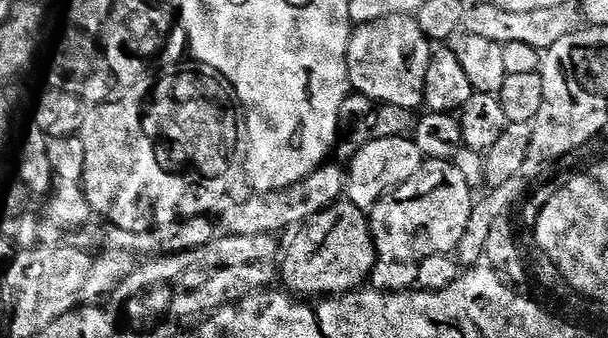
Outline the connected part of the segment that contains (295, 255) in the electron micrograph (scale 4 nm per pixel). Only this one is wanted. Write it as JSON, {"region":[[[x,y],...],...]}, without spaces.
{"region":[[[347,199],[327,205],[322,211],[318,211],[312,218],[299,226],[292,235],[292,242],[289,243],[288,250],[284,253],[284,262],[279,262],[278,277],[281,282],[284,280],[283,288],[293,295],[308,295],[304,293],[335,295],[349,293],[351,289],[359,289],[367,282],[368,272],[374,267],[378,256],[372,231],[368,226],[367,212]]]}

